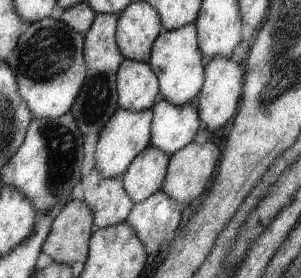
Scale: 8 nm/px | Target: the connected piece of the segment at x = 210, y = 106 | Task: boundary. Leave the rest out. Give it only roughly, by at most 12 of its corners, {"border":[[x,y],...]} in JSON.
{"border":[[217,56],[205,64],[195,100],[211,134],[234,118],[245,64]]}

